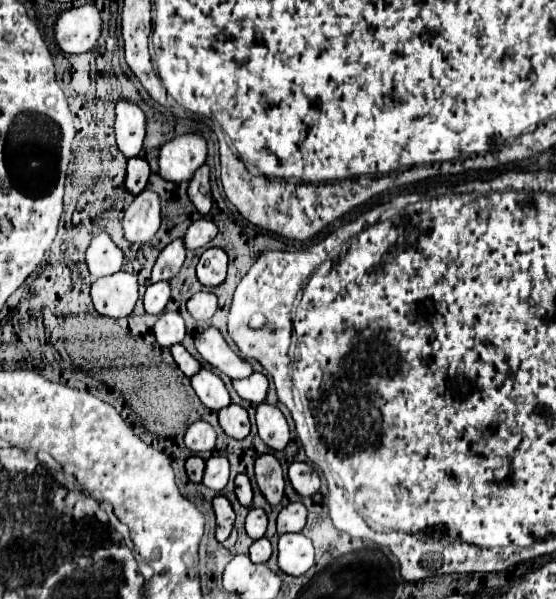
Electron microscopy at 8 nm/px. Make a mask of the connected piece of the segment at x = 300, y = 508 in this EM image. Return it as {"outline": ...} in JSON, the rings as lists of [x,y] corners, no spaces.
{"outline":[[[289,502],[287,506],[281,508],[277,516],[277,532],[287,534],[287,532],[301,532],[305,526],[307,518],[307,508],[303,502]]]}

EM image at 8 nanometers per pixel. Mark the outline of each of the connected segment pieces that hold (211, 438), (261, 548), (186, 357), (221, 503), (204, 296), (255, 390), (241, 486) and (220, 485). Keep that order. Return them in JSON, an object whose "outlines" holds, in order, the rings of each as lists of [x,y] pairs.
{"outlines":[[[[193,422],[185,434],[185,446],[195,454],[207,454],[215,448],[215,430],[209,422]]],[[[259,538],[259,540],[255,540],[255,542],[251,544],[251,548],[249,548],[249,558],[251,558],[251,562],[263,564],[263,562],[269,560],[269,556],[271,556],[271,542],[269,542],[267,538]]],[[[175,344],[175,346],[171,346],[171,354],[173,354],[173,358],[175,358],[175,362],[177,362],[177,366],[181,368],[181,372],[185,374],[185,376],[193,376],[195,372],[199,372],[201,370],[201,364],[181,346],[181,344]]],[[[215,496],[213,498],[213,508],[217,516],[217,540],[223,542],[229,538],[235,522],[235,512],[231,508],[231,502],[225,496]]],[[[197,292],[189,298],[187,310],[195,320],[209,320],[217,310],[217,296],[213,292]]],[[[253,372],[251,376],[241,380],[233,380],[233,388],[237,390],[237,394],[251,404],[261,404],[265,400],[267,386],[269,386],[267,378],[259,372]]],[[[237,474],[237,478],[235,478],[235,494],[237,494],[237,500],[243,506],[249,506],[251,504],[253,492],[251,492],[251,482],[249,482],[247,474]]],[[[211,456],[205,466],[203,484],[211,490],[223,490],[229,480],[229,460],[225,456]]]]}

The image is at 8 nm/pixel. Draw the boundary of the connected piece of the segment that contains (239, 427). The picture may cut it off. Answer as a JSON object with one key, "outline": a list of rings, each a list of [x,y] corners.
{"outline":[[[229,404],[225,408],[219,410],[219,424],[223,428],[223,432],[231,438],[245,438],[249,434],[249,418],[247,418],[247,410],[239,404]]]}

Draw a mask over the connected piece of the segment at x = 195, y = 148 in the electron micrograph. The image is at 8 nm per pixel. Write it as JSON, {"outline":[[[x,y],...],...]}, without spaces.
{"outline":[[[183,134],[169,140],[159,154],[159,174],[171,182],[191,180],[193,172],[205,164],[207,144],[199,134]]]}

